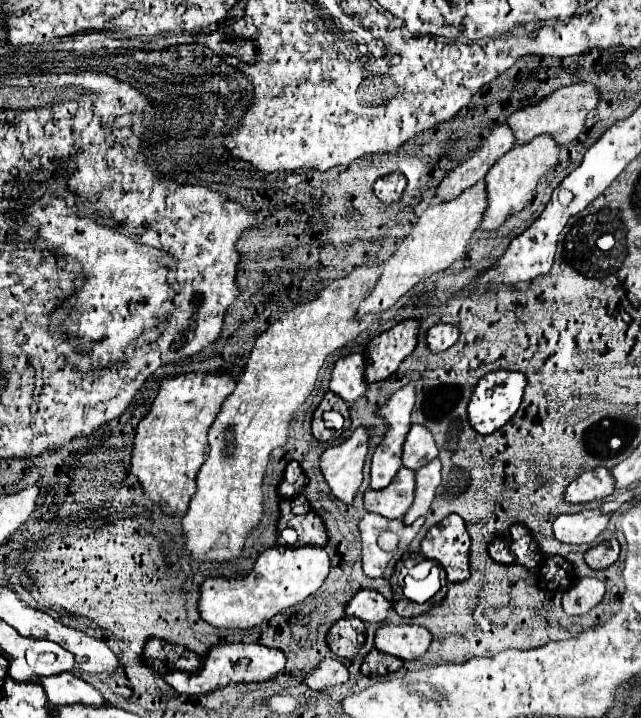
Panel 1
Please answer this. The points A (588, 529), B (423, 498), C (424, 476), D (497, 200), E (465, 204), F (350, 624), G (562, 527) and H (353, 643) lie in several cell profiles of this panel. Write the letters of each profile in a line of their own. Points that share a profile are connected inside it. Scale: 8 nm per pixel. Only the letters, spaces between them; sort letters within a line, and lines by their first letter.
A G
B C
D
E
F H

